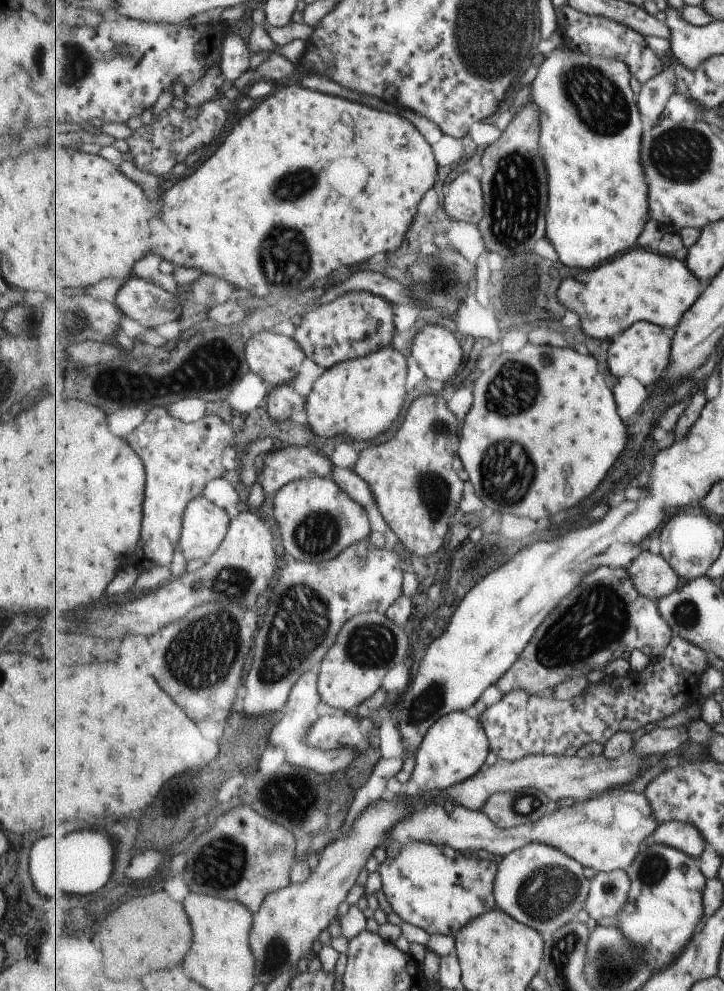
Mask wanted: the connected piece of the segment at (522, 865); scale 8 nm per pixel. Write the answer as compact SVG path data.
M532 842L509 853L499 866L495 888L497 908L544 936L577 920L577 914L586 908L590 879L585 876L585 867L564 850L549 843Z

